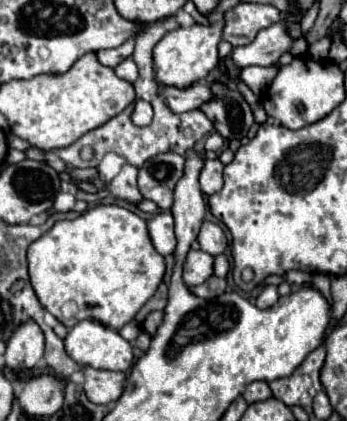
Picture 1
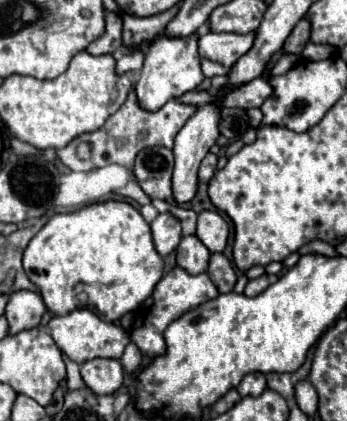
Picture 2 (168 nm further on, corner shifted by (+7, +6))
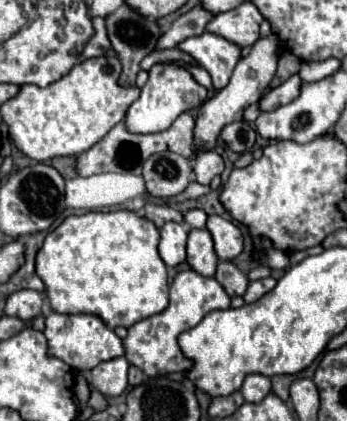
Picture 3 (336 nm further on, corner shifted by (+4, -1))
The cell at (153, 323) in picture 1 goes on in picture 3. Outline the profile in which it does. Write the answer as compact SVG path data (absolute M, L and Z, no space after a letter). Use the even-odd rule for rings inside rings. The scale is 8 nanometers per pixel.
M193 269L179 271L169 289L169 307L161 315L143 319L127 329L127 337L123 339L127 361L139 367L149 377L157 377L161 373L189 371L193 367L193 361L183 355L181 347L177 345L177 337L183 331L195 327L209 311L229 309L229 305L231 297L225 293L225 289L217 283L215 277L203 277Z

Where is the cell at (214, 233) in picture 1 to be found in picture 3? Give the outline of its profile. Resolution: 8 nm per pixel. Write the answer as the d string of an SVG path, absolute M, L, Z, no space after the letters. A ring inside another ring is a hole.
M211 215L209 221L207 221L207 229L211 231L211 235L215 239L215 253L219 255L219 259L231 261L237 255L241 255L241 251L243 251L243 233L233 221Z

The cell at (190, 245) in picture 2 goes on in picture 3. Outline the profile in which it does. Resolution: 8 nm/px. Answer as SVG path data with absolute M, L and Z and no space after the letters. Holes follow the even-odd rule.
M191 229L187 241L187 263L203 277L213 277L217 271L217 255L207 229Z

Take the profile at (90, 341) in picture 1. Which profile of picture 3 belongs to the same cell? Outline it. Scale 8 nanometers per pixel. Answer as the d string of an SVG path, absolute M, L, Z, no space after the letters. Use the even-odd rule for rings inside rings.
M51 311L45 317L43 335L47 337L47 355L65 361L67 365L71 365L77 371L91 369L91 367L99 365L101 361L123 355L123 343L117 337L117 333L113 329L109 329L95 315L63 315L63 313Z

